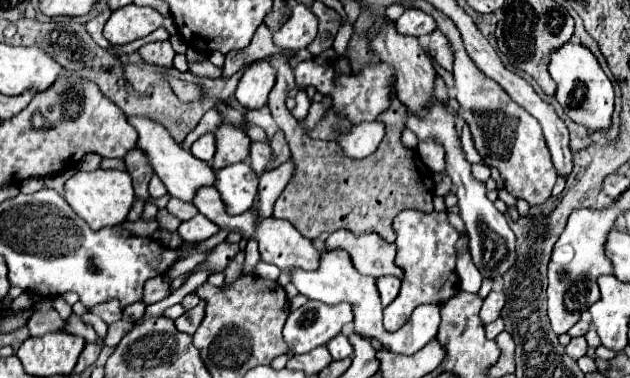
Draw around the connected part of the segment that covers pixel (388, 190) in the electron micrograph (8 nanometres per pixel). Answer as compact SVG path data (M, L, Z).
M276 55L270 61L270 65L278 71L278 75L276 85L268 97L268 109L278 127L284 131L292 151L292 159L296 163L296 173L292 181L274 205L274 217L292 221L292 225L308 239L316 239L324 233L332 233L340 227L346 227L352 233L374 231L392 243L396 239L392 221L400 211L418 209L430 213L434 209L432 171L428 167L424 169L424 163L420 161L416 151L408 151L400 141L406 107L399 101L394 89L390 97L390 107L377 117L388 125L384 141L370 157L350 159L342 153L336 141L316 141L308 137L308 133L300 127L300 123L292 117L284 103L290 91L296 87L288 59Z

